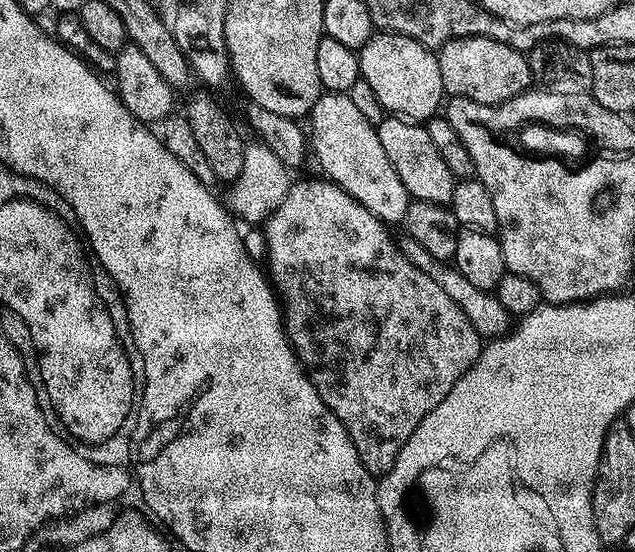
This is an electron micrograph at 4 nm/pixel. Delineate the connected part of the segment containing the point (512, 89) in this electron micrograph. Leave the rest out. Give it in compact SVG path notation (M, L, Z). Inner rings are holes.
M453 37L450 41L445 41L442 48L437 50L437 54L442 88L450 97L472 99L485 105L499 105L501 101L512 99L531 88L532 70L527 54L508 47L506 41L497 41L491 37Z

